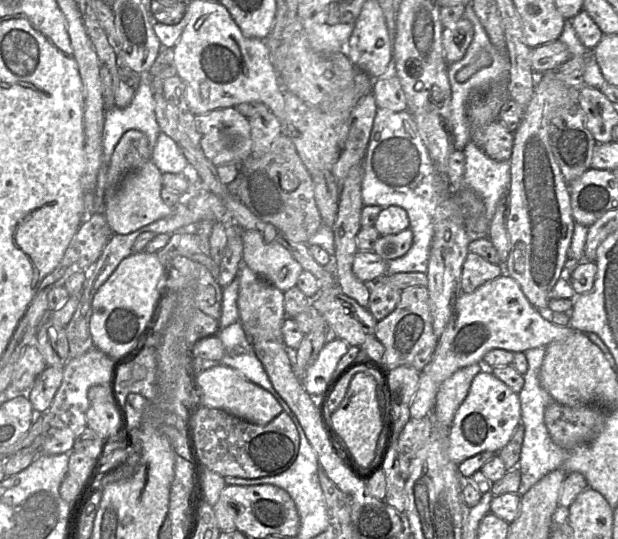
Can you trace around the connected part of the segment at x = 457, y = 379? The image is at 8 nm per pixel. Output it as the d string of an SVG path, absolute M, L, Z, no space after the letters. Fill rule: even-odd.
M479 363L458 369L440 386L434 407L434 420L450 428L455 413L466 399L474 377L482 371Z

